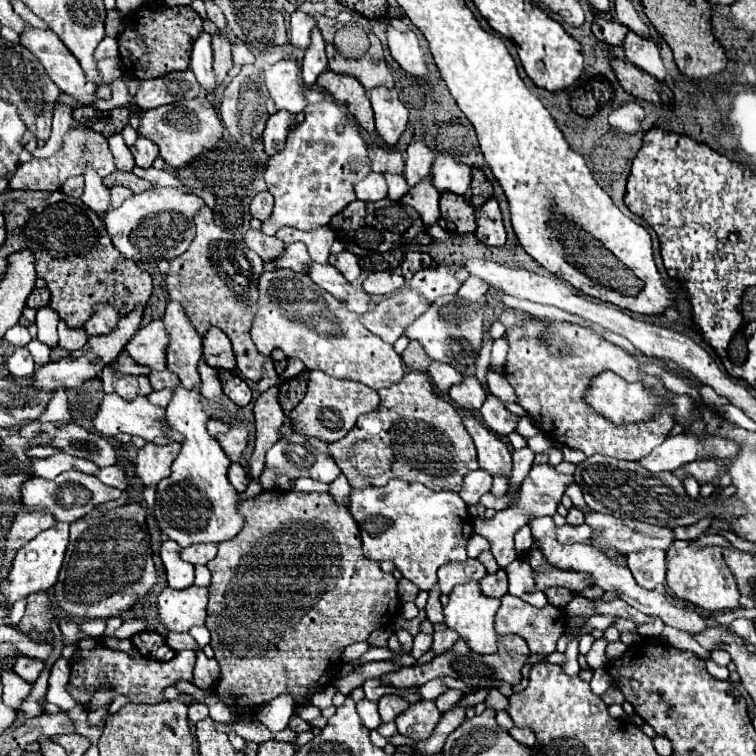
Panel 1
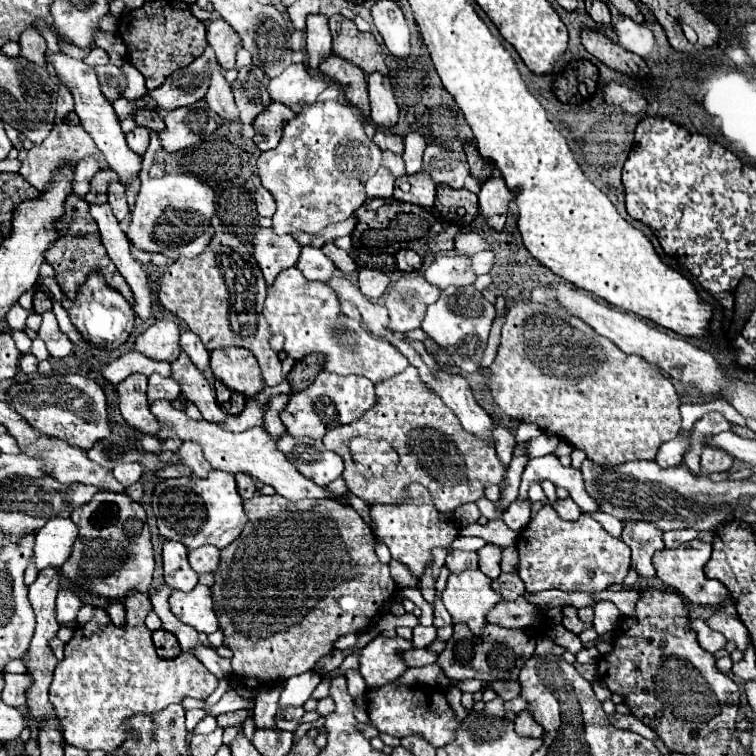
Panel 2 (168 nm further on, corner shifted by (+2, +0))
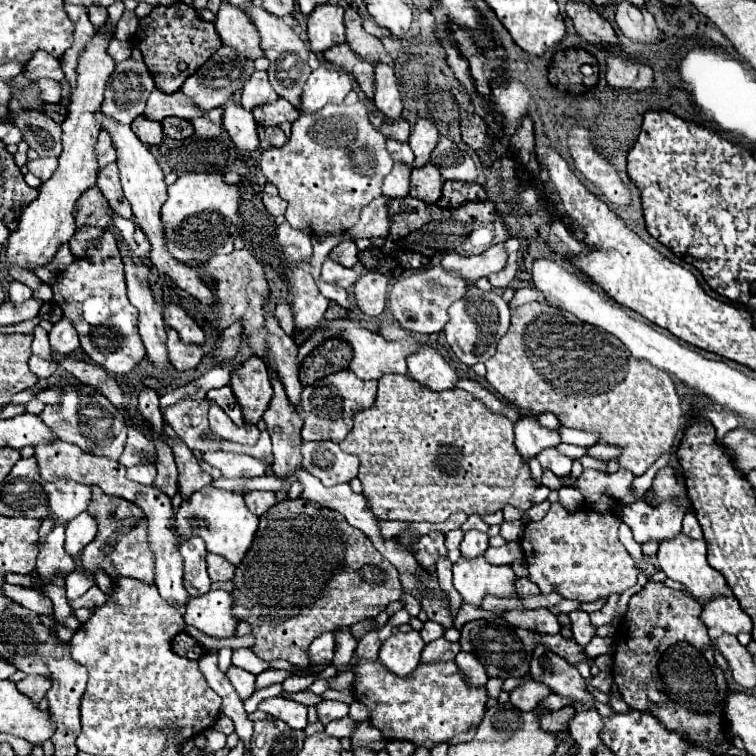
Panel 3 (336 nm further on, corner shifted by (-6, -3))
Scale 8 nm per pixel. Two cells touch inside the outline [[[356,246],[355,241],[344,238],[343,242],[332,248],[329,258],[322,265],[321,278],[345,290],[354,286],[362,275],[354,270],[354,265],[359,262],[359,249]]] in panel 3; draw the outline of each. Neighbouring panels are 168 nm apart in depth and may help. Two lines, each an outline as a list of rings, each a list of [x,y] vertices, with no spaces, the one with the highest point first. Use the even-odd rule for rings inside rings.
[[[344,238],[343,242],[332,248],[329,257],[341,266],[352,268],[359,262],[359,249],[356,246],[355,241]]]
[[[327,258],[321,268],[321,278],[329,283],[334,283],[345,290],[348,290],[351,286],[354,286],[355,282],[361,277],[360,272],[356,272],[354,267],[348,268],[341,266],[332,259]]]

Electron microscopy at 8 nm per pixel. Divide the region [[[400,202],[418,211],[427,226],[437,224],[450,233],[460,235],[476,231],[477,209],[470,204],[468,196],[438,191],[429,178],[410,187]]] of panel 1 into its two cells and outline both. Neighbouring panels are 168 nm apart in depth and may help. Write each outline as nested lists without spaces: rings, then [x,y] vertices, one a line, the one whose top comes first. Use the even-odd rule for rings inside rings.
[[[426,178],[425,181],[410,187],[406,195],[400,198],[400,202],[413,207],[421,215],[422,222],[427,226],[432,226],[437,224],[440,217],[440,196],[441,191],[438,191],[431,180]]]
[[[450,191],[441,192],[439,199],[440,217],[437,225],[450,233],[460,235],[476,231],[476,210],[468,196]]]

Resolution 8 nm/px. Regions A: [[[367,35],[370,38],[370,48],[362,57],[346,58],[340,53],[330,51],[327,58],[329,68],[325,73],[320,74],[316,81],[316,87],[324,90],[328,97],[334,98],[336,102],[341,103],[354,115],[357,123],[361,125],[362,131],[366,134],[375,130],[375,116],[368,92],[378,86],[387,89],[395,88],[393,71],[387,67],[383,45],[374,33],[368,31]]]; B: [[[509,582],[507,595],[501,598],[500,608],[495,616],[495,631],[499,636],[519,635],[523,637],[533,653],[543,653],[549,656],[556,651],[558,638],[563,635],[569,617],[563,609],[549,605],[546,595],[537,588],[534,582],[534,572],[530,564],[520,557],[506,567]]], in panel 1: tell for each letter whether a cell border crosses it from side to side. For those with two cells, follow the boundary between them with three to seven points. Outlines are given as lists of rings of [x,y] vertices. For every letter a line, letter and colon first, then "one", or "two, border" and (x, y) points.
A: two, border (329, 68), (342, 74), (354, 76), (367, 93)
B: two, border (508, 594), (513, 594), (534, 606), (548, 605)

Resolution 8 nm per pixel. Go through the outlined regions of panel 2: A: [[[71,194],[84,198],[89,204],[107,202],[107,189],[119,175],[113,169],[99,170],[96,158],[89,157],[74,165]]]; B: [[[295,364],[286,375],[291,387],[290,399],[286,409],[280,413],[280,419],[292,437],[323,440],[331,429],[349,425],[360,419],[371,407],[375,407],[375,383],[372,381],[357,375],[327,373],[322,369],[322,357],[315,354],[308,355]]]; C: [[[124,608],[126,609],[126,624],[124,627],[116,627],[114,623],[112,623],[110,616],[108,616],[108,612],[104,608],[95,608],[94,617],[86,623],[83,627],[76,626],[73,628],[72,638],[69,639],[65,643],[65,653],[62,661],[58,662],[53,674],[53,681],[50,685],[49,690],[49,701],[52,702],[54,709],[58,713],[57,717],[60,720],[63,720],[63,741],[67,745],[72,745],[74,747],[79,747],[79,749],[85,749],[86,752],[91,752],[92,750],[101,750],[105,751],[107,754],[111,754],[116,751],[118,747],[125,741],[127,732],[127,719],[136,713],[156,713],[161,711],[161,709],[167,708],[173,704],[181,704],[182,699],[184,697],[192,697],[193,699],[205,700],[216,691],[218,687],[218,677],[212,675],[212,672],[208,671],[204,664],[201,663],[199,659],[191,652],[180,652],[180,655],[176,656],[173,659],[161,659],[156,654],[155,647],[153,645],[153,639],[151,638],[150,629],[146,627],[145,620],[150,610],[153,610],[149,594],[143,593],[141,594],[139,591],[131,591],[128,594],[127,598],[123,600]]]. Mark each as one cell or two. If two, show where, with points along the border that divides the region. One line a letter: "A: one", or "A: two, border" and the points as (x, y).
A: two, border (99, 170), (89, 180), (89, 189), (84, 197)
B: two, border (322, 369), (305, 388), (291, 394)
C: one

